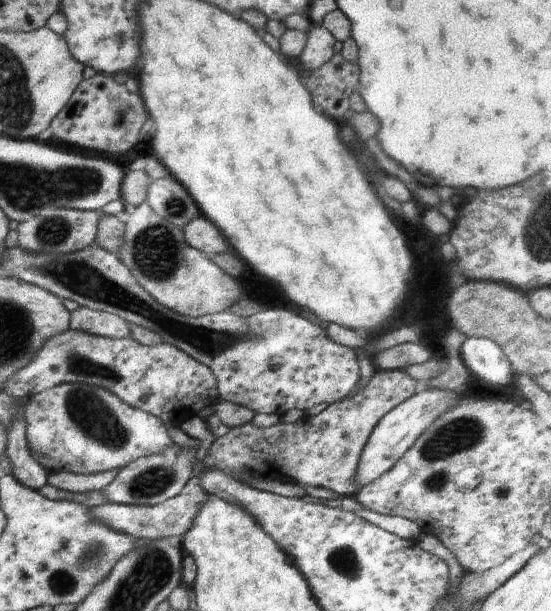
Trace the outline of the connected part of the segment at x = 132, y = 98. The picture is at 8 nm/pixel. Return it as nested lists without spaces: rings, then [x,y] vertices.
[[[96,73],[82,81],[83,88],[75,92],[75,100],[66,104],[67,108],[63,107],[63,112],[59,112],[59,120],[51,124],[52,139],[95,154],[125,154],[143,138],[139,130],[149,114],[142,96],[139,92],[129,92],[127,86],[117,83],[112,75],[105,73]]]

